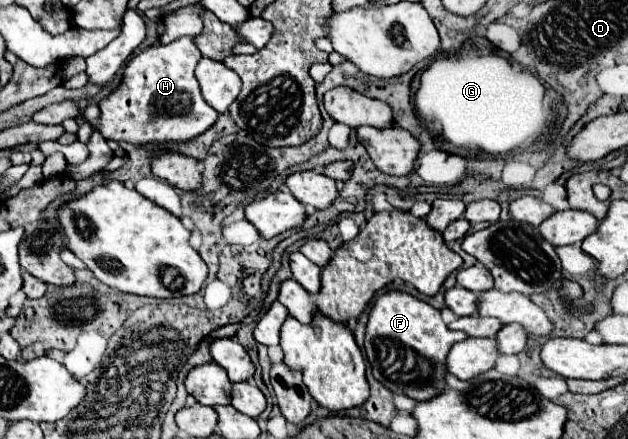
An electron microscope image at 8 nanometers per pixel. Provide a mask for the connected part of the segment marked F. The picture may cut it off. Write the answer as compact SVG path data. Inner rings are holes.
M386 292L370 310L364 348L374 370L372 374L380 384L394 394L404 394L416 402L426 402L442 394L446 388L446 356L456 342L466 338L468 334L450 330L440 312L430 304L404 292Z

